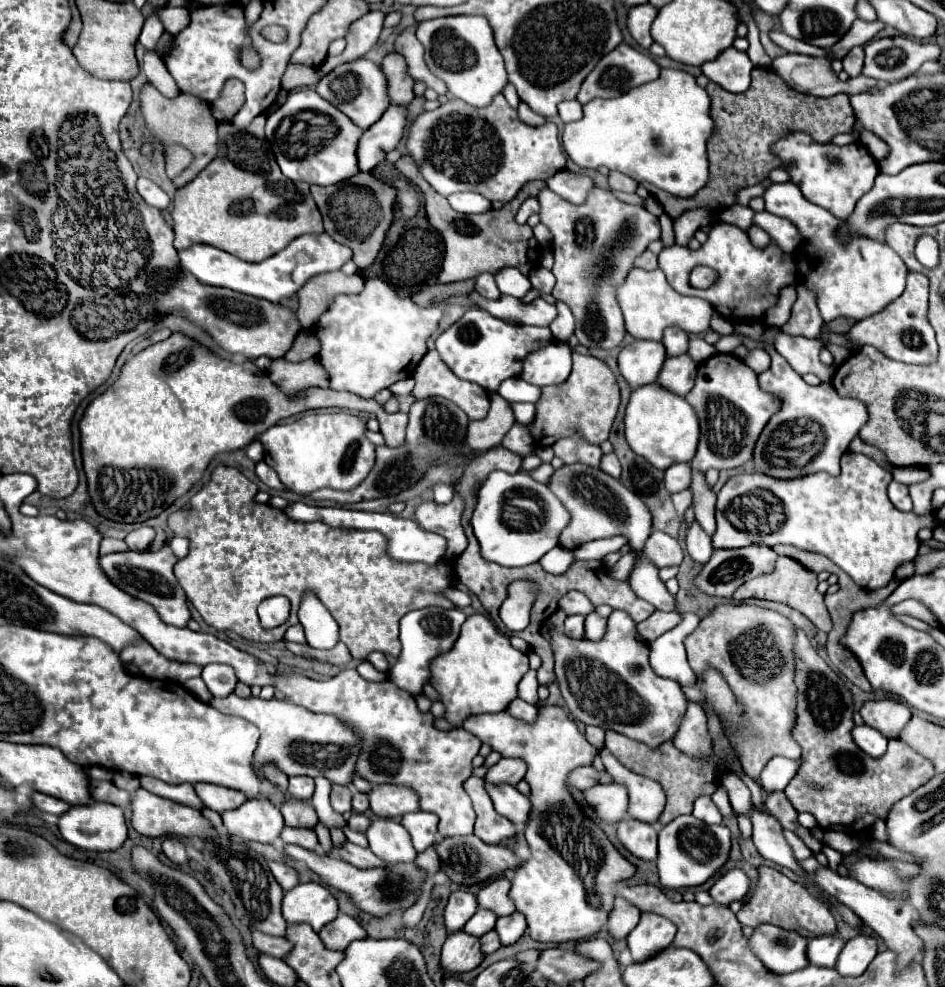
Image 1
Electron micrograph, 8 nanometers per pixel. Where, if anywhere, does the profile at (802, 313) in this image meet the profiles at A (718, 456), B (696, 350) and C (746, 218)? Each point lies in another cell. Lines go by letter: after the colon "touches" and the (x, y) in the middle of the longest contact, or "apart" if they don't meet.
A: apart
B: apart
C: apart

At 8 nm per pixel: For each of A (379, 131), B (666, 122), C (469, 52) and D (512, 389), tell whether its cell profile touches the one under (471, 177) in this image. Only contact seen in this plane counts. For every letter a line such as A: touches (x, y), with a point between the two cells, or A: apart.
A: touches (406, 131)
B: touches (561, 143)
C: touches (471, 104)
D: apart

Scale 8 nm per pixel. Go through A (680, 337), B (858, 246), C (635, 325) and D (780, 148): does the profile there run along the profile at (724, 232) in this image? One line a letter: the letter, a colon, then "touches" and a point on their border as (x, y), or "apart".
A: apart
B: touches (796, 267)
C: touches (685, 294)
D: apart

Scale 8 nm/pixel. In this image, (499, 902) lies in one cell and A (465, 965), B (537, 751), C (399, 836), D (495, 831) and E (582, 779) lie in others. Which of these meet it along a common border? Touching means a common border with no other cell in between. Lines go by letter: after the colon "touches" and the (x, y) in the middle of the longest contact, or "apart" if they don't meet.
A: apart
B: touches (510, 895)
C: apart
D: apart
E: apart

